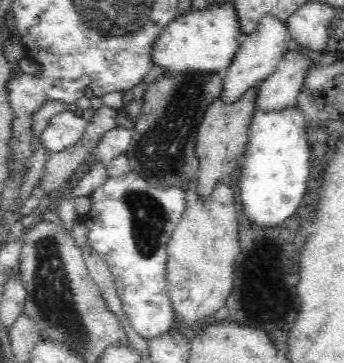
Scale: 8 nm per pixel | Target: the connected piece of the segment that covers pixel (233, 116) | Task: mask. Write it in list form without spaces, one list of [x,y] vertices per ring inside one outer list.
[[[257,86],[249,88],[239,100],[230,104],[218,98],[215,103],[207,107],[203,121],[197,130],[195,148],[198,159],[198,171],[195,178],[199,200],[210,196],[220,180],[231,182],[232,175],[239,170],[239,161],[246,148],[248,129],[254,113],[255,98],[257,98]]]

